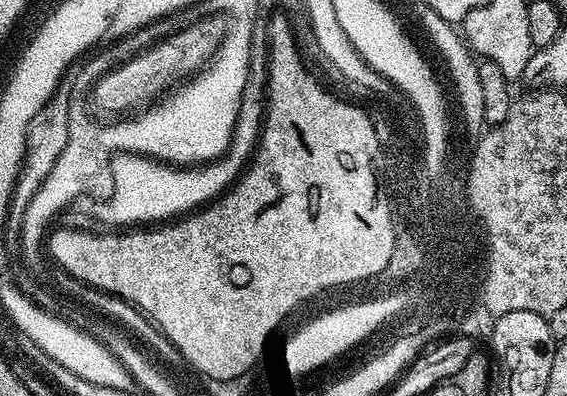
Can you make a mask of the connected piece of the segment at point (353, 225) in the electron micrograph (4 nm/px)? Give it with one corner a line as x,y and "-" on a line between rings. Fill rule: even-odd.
282,18
277,20
269,20
272,24
272,44
270,47
274,49
274,103
270,106
270,126
262,126
266,130
265,140
260,140
252,155
252,161
247,165
244,173
241,175
241,182
237,188
232,188
229,197
226,197
223,202
216,202
208,207
208,209
199,213
197,216
187,214
179,217
177,220
170,220
166,226
155,225
153,228
134,228
132,229
131,238
85,238
80,234
66,234
65,236
56,236
54,254
57,255
59,261
59,267
67,275
70,275
73,279
80,280
82,278
90,278
90,286
93,282
102,282
102,286
110,286
110,290
122,290
122,294
126,294
126,298
134,298
134,302
142,302
142,306
146,306
146,310
150,310
150,314
154,314
154,318
158,318
158,322
162,322
162,326
169,332
171,338
174,338
175,342
178,342
182,346
182,350
186,351
186,354
190,358
194,359
194,362
198,363
201,367
201,372
209,372
210,374
222,375
222,378
226,378
226,375
238,374
239,370
245,368
250,364
251,358
258,354
259,347
262,344
263,338
266,337
267,330
274,326
278,322
285,310
288,310
290,306
294,306
295,302
298,302
303,296
311,294
311,291
319,290
319,287
327,286
329,283
344,282
347,279
361,278
361,276
369,274
370,271
378,270
383,266
383,262
386,262
387,254
389,254
390,245
390,222
387,221
386,205
381,203
381,200
377,198
375,190
375,168
372,168
372,162
376,161
376,147
374,134
371,131
369,122
366,118
362,117
356,110
351,110
349,106
344,106
342,103
334,102
332,98
326,98
326,94
322,94
322,90
318,90
318,86
314,86
314,82
310,82
310,78
306,78
306,74
302,74
302,66
298,66
298,58
294,58
294,46
290,46
290,34
286,34
286,22
282,22

